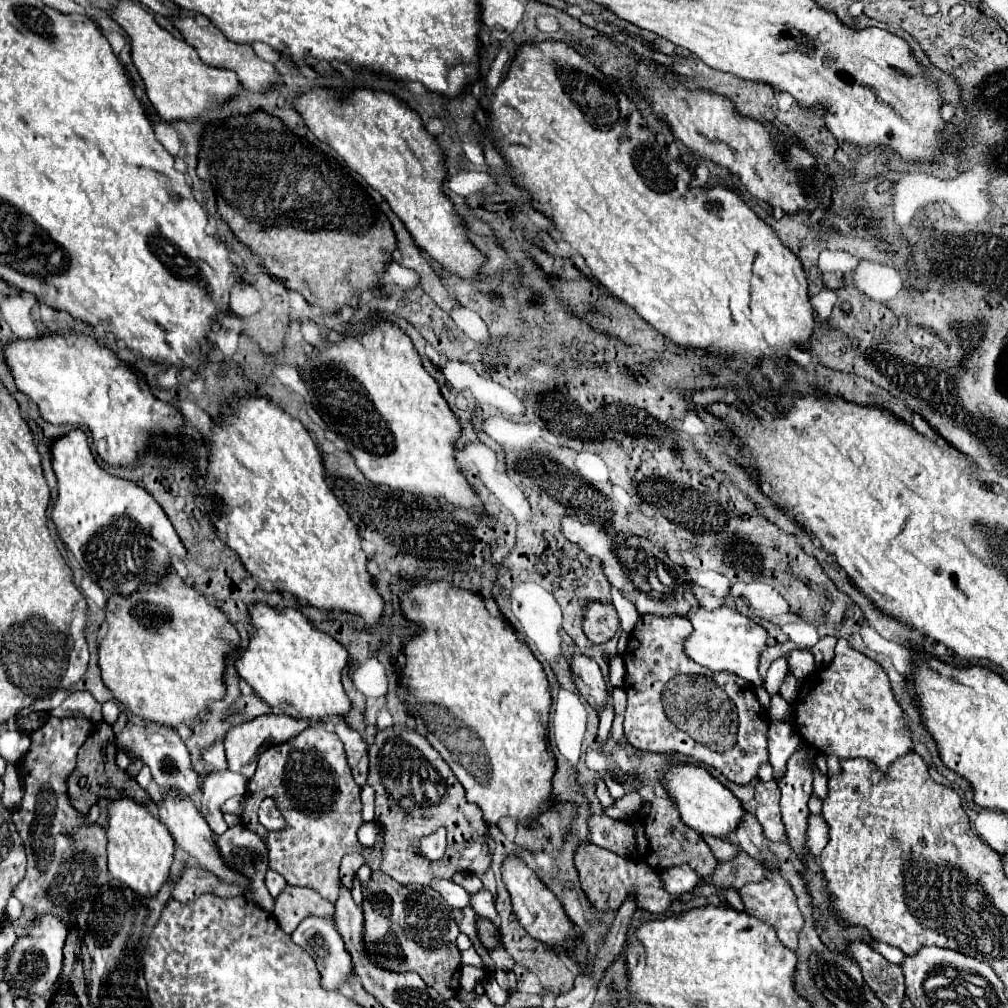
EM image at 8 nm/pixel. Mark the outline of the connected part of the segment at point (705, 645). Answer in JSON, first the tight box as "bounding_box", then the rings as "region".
{"bounding_box":[685,607,769,681],"region":[[[719,607],[713,611],[691,609],[687,617],[691,619],[695,629],[693,637],[689,637],[685,643],[685,651],[689,657],[693,657],[699,665],[709,667],[711,671],[727,671],[743,679],[757,681],[759,659],[769,639],[769,633],[761,625],[729,607]]]}

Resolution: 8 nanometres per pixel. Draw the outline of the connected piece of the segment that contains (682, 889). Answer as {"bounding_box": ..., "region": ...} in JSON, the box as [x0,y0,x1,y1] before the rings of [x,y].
{"bounding_box":[661,867,699,897],"region":[[[669,867],[665,871],[661,871],[661,879],[667,885],[665,889],[673,895],[673,897],[681,897],[685,893],[693,893],[699,877],[691,867]]]}

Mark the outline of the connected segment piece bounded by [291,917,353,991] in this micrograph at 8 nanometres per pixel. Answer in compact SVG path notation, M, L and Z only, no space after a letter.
M307 917L293 931L291 939L315 959L325 989L339 991L353 975L351 953L331 921Z

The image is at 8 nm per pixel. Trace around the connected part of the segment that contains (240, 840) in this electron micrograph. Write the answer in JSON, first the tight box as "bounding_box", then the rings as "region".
{"bounding_box":[217,825,273,913],"region":[[[241,825],[227,829],[221,837],[217,837],[217,845],[223,853],[223,859],[235,867],[237,871],[245,873],[253,881],[255,901],[271,913],[273,909],[273,897],[269,895],[263,879],[269,869],[267,861],[267,845],[263,837],[257,833],[251,833],[249,829],[243,829]]]}

